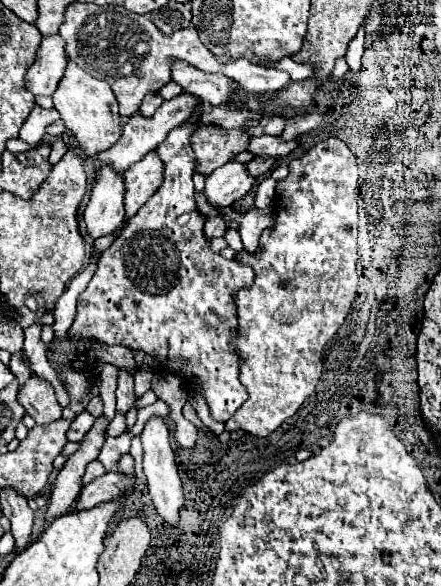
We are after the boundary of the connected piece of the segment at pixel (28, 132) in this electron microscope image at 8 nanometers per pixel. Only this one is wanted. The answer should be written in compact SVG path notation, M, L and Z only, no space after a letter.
M37 97L35 103L37 103L35 109L29 113L29 117L23 123L21 133L19 133L19 137L25 143L29 143L29 145L41 143L43 141L43 135L45 135L45 129L59 119L59 113L55 109L51 109L53 103L51 103L49 97Z

